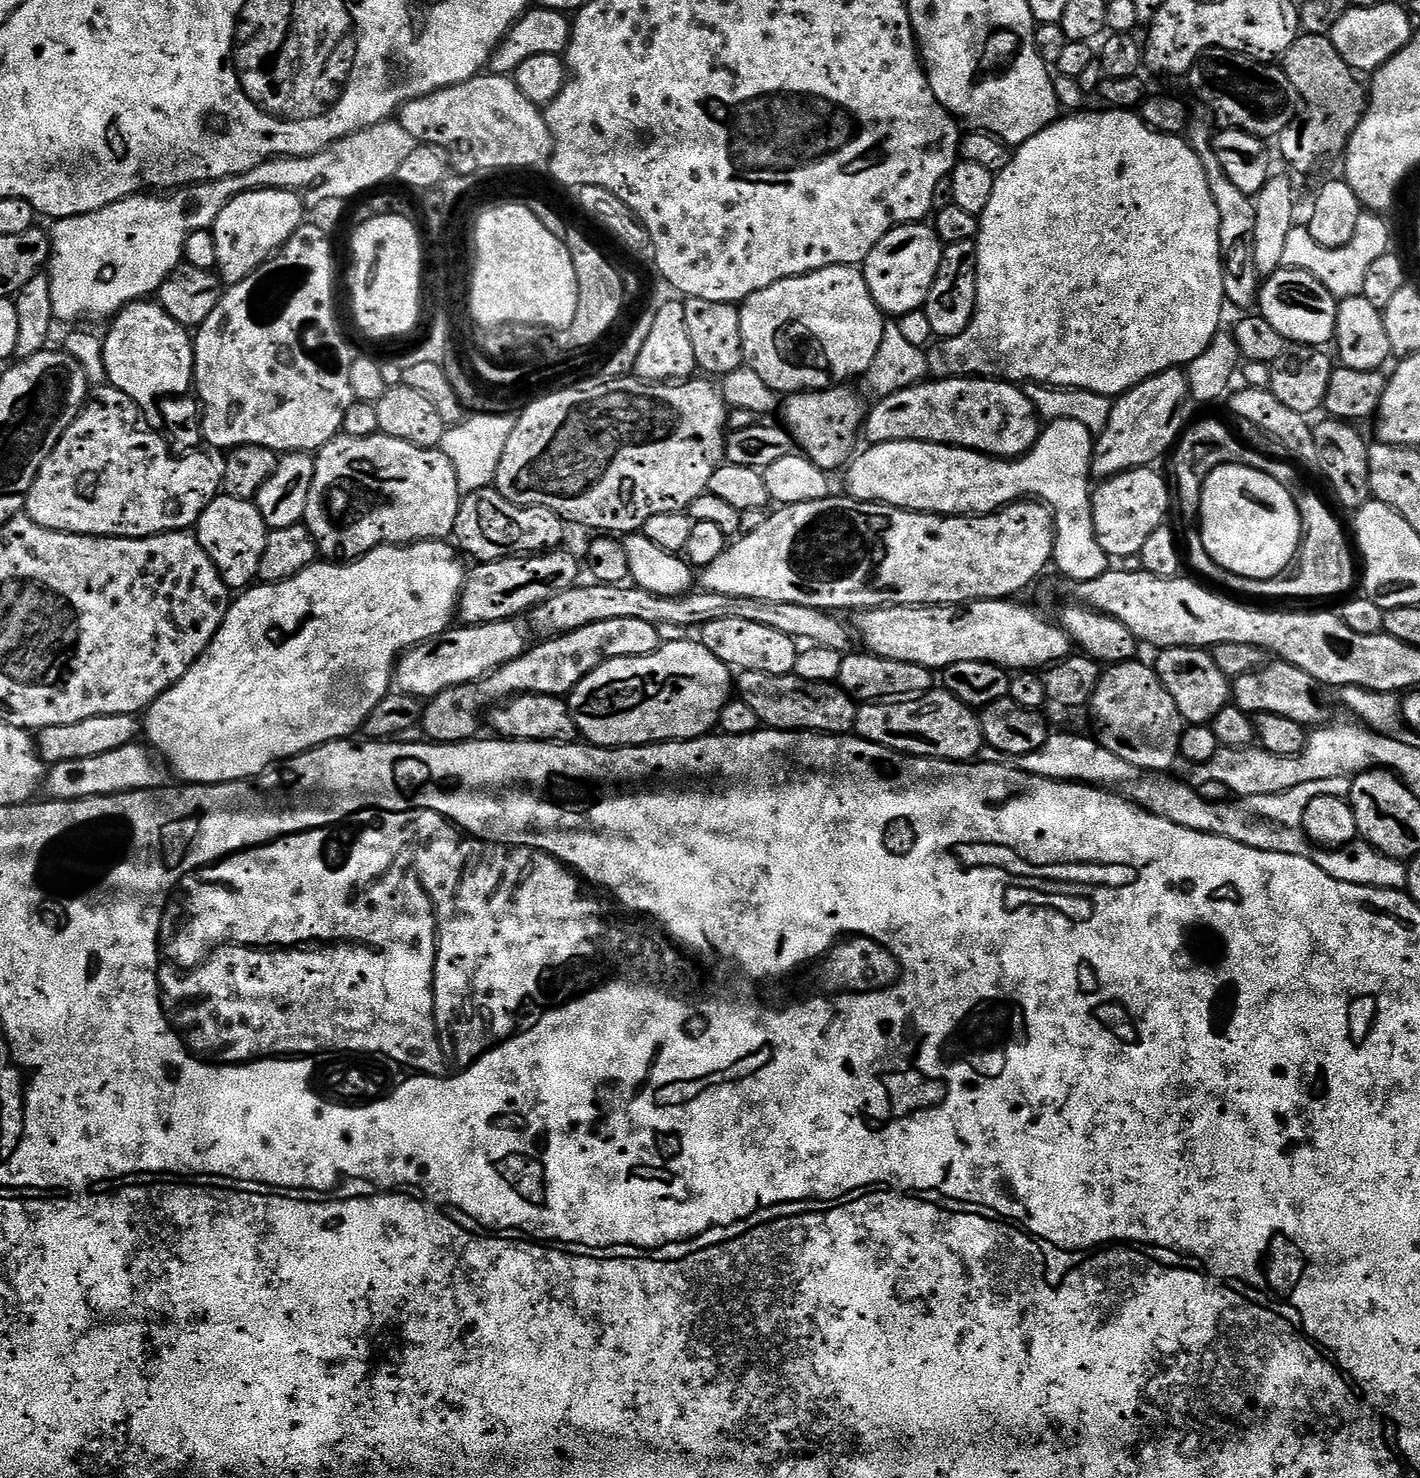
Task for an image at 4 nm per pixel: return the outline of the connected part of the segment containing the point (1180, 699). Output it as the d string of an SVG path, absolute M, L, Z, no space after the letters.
M1166 648L1159 653L1154 667L1166 694L1174 698L1178 714L1185 725L1211 725L1212 719L1230 702L1232 686L1226 674L1218 670L1211 651L1202 648Z

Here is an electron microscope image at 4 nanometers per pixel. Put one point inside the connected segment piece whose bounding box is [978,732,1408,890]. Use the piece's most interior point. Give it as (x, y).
(1269, 822)

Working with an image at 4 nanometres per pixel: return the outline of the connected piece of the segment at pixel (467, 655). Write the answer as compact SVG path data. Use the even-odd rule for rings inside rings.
M503 620L493 624L449 626L442 634L414 646L397 660L395 687L411 696L431 698L451 688L481 680L506 662L514 662L514 658L529 647L529 633L525 629L524 633L518 625L516 620Z

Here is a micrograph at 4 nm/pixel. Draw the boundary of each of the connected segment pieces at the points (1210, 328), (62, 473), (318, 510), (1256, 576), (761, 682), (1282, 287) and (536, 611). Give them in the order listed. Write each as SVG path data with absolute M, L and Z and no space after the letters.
M1081 110L1053 120L1049 128L1019 145L1012 160L996 176L990 206L979 217L980 234L976 237L978 278L976 309L970 326L957 336L941 339L927 353L928 371L942 380L953 378L991 378L1009 382L1047 384L1054 388L1081 388L1094 394L1119 398L1134 386L1171 368L1190 365L1221 331L1220 315L1226 309L1224 299L1224 263L1220 261L1218 242L1218 206L1210 194L1210 182L1198 155L1184 136L1171 136L1154 130L1135 111Z
M101 387L95 396L91 402L85 403L83 412L68 427L66 434L62 434L50 458L46 458L32 489L26 493L26 514L38 522L38 526L79 536L128 536L138 540L142 536L157 536L160 532L191 529L206 506L221 495L221 465L215 464L208 456L198 456L200 454L177 458L169 441L163 440L159 431L143 427L115 428L112 425L113 389Z
M337 434L329 444L325 444L314 456L316 469L314 470L314 482L310 482L310 498L306 498L306 514L303 523L314 534L314 542L319 555L328 562L351 562L359 560L368 552L376 548L382 548L385 544L405 545L417 540L442 540L447 541L452 536L454 522L458 518L458 510L462 493L458 490L458 474L454 474L454 466L446 454L434 448L419 448L410 442L402 442L398 438L390 438L383 434L377 434L370 438L350 438L343 434Z
M1224 464L1211 472L1200 495L1198 523L1198 539L1203 542L1206 554L1230 574L1238 574L1247 580L1272 580L1288 568L1288 563L1300 549L1300 515L1292 493L1256 466Z
M742 672L734 680L735 695L758 714L765 729L777 732L819 732L846 736L855 729L857 701L839 683L806 682L795 674L767 676L761 672Z
M1284 268L1267 277L1260 289L1258 312L1259 315L1266 318L1266 322L1270 322L1270 326L1274 326L1274 330L1278 330L1278 334L1284 336L1285 341L1292 344L1328 346L1333 343L1336 334L1336 319L1338 318L1338 301L1334 294L1330 294L1330 290L1326 290L1326 286L1322 286L1322 282L1318 282L1318 278L1314 278L1310 274L1299 272L1293 268Z
M581 583L570 590L562 590L562 594L554 594L554 598L533 608L530 613L531 635L536 638L551 638L564 632L573 632L582 626L590 626L594 622L606 622L610 618L638 618L642 622L655 625L673 624L689 630L699 629L706 622L718 622L722 618L739 618L745 622L759 622L762 626L770 626L781 634L799 638L801 641L808 640L804 642L809 645L830 646L830 650L845 654L851 653L854 648L853 629L845 621L844 625L839 615L828 610L794 606L794 602L770 602L707 590L693 590L682 596L659 596L650 594L650 590L624 584L587 583Z

